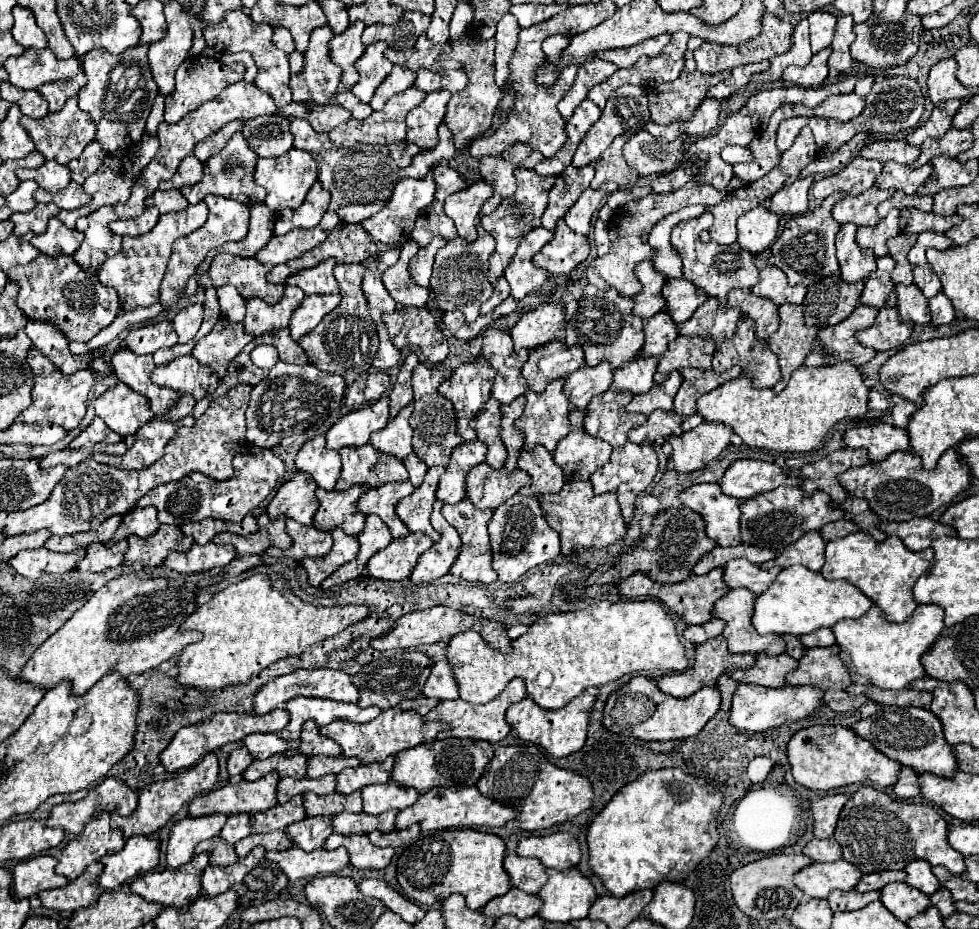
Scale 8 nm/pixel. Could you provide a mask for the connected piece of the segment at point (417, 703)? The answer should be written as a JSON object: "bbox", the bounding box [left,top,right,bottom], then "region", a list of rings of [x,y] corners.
{"bbox":[400,696,440,716],"region":[[[420,696],[420,698],[414,698],[414,700],[402,700],[402,702],[400,702],[400,708],[404,708],[404,710],[416,710],[418,714],[426,716],[426,714],[428,714],[432,708],[436,708],[438,704],[440,704],[440,700]]]}

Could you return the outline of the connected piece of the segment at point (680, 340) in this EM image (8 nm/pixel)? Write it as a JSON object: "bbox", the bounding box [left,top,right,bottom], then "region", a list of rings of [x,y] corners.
{"bbox":[654,336,714,384],"region":[[[678,336],[668,344],[666,354],[660,356],[658,360],[658,370],[654,376],[656,384],[662,384],[670,372],[692,366],[700,370],[710,370],[712,368],[712,354],[714,354],[714,344],[706,338],[694,336]]]}

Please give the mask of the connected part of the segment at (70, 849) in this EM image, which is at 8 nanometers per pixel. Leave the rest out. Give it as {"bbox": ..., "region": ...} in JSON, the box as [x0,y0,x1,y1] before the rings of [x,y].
{"bbox":[56,812,126,880],"region":[[[100,812],[100,816],[88,822],[86,828],[62,850],[56,872],[68,880],[74,880],[92,862],[98,862],[106,854],[120,852],[124,848],[124,842],[126,840],[122,832],[110,828],[110,814]]]}

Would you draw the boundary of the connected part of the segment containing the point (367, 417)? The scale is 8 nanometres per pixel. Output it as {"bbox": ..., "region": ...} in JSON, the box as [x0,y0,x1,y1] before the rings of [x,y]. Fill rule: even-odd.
{"bbox":[326,398,388,448],"region":[[[380,398],[378,402],[354,410],[336,420],[336,424],[326,432],[326,448],[360,448],[370,442],[370,434],[374,430],[386,428],[388,422],[388,398]]]}

